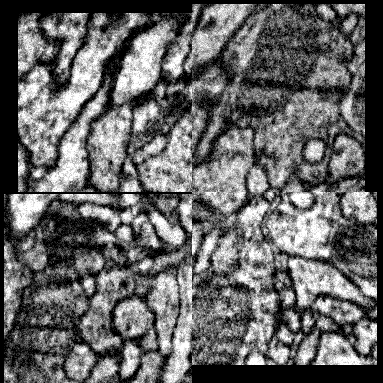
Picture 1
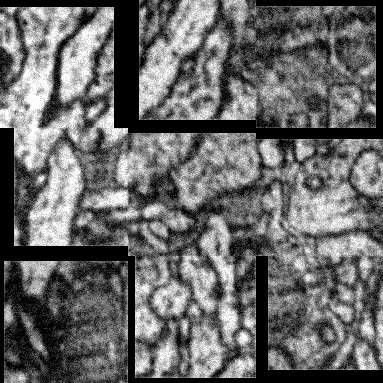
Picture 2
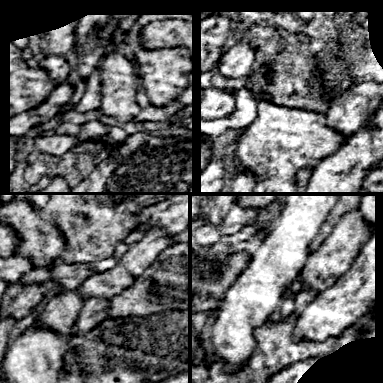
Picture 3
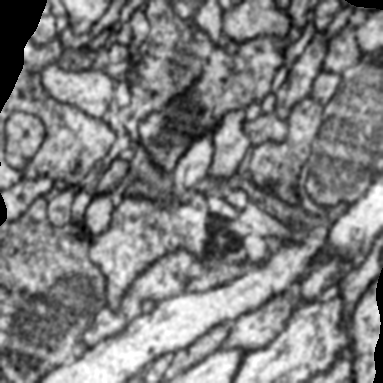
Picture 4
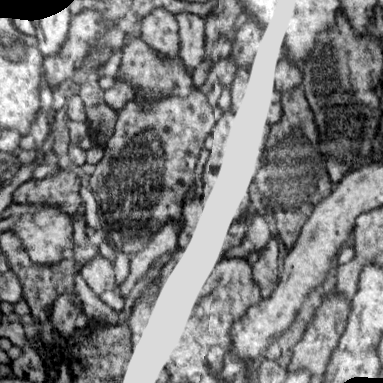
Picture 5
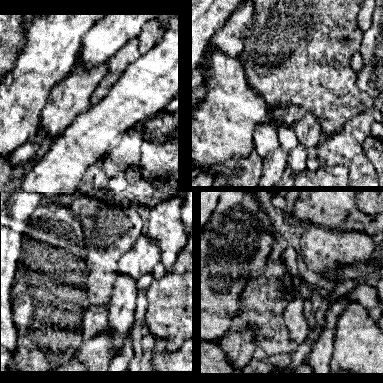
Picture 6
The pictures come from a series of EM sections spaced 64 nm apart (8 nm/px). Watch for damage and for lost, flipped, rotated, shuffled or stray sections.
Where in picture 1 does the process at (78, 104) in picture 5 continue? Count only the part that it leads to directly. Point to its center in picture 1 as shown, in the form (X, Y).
(280, 352)

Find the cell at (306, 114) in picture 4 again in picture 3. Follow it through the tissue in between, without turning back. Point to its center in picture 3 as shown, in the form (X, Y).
(177, 278)

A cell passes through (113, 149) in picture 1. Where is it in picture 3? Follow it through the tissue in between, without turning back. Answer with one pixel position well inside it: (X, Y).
(323, 266)

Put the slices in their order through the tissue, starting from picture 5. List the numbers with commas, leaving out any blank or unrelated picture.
5, 3, 6, 4, 2, 1

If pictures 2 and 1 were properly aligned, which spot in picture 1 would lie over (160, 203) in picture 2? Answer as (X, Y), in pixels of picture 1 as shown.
(157, 200)

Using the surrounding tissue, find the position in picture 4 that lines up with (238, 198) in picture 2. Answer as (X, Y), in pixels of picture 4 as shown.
(154, 179)

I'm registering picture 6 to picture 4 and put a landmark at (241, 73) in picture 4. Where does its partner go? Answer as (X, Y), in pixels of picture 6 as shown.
(176, 317)

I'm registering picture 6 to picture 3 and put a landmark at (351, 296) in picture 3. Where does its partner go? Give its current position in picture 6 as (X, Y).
(30, 80)

